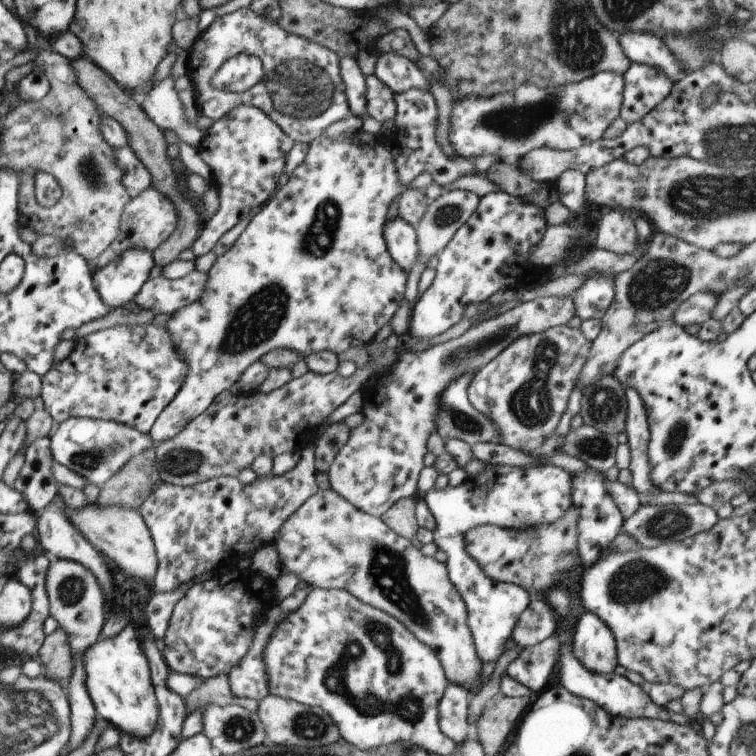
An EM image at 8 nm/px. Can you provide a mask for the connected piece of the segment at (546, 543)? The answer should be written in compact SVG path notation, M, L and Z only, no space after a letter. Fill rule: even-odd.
M571 505L564 516L560 516L558 520L554 520L552 524L540 524L536 528L504 528L502 526L484 525L471 528L466 532L464 540L466 540L466 552L478 562L478 566L482 568L482 572L494 580L495 583L515 584L523 588L524 594L528 594L531 590L536 592L547 592L551 588L562 584L566 578L564 574L568 574L573 565L581 564L578 554L578 514L580 510L576 506Z

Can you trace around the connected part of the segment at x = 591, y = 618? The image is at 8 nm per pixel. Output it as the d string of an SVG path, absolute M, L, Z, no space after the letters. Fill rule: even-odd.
M584 612L576 623L572 650L574 650L574 656L578 658L578 662L586 666L586 672L590 670L594 674L610 674L614 673L618 665L616 640L614 640L610 628L604 624L604 620L600 620L600 617L593 612Z

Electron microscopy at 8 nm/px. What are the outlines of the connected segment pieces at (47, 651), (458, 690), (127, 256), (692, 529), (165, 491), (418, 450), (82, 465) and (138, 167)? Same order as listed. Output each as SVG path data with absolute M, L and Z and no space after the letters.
M62 626L45 636L38 658L43 665L42 675L66 686L73 672L73 650Z
M449 684L438 705L440 730L456 744L466 740L473 730L467 722L470 697L466 688Z
M130 248L93 273L94 288L104 304L123 308L141 291L154 265L150 250Z
M667 504L661 506L643 506L626 520L622 522L624 533L630 534L632 538L642 547L658 547L669 542L686 540L691 536L696 536L699 532L710 530L717 522L718 515L713 508L703 504Z
M318 436L314 438L314 441L304 447L301 450L301 458L292 470L282 474L281 476L272 476L272 474L260 475L256 477L256 480L252 484L242 484L238 477L233 476L221 476L220 478L213 478L212 480L206 480L206 482L201 482L193 487L182 488L181 486L176 486L173 484L162 483L162 486L155 490L144 500L142 506L138 509L146 526L149 528L152 540L154 541L154 546L156 547L156 556L158 557L158 570L156 576L154 577L153 589L155 593L168 592L170 590L176 589L178 586L189 582L192 578L200 576L206 572L214 573L215 570L220 568L220 565L232 558L232 551L235 551L238 557L243 558L245 556L251 557L255 551L261 547L271 544L278 534L278 530L282 527L282 524L293 515L294 512L298 510L312 496L315 492L318 492L318 485L316 484L317 470L315 467L315 443Z
M569 295L562 298L558 298L558 296L535 298L531 301L525 301L505 313L498 314L494 318L472 325L460 337L432 345L426 350L414 352L407 348L404 351L401 348L399 357L394 362L388 377L384 377L384 386L380 388L383 390L379 392L382 402L375 399L366 408L362 408L361 413L364 416L364 422L351 428L346 444L339 449L330 465L328 479L331 489L338 496L346 498L350 504L354 505L354 508L359 508L362 512L378 518L381 518L401 498L416 498L418 496L419 474L425 467L424 456L429 452L428 439L434 432L438 432L436 414L440 408L440 394L444 392L444 388L452 380L456 380L458 376L462 376L466 372L477 373L521 336L526 336L526 334L530 336L530 334L538 334L550 327L567 325L575 315L574 300Z
M70 417L61 422L51 436L50 446L54 461L72 472L86 478L88 482L102 487L118 472L122 465L134 455L142 454L146 448L156 447L150 433L142 434L126 424L88 417Z
M129 145L115 148L114 158L118 168L122 170L122 186L128 190L131 197L138 196L143 190L151 187L152 178L148 168Z

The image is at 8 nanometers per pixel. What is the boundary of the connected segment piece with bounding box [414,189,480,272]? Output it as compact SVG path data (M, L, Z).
M460 189L445 190L437 199L431 201L428 210L424 212L424 216L418 224L418 228L415 229L419 251L414 270L422 272L430 262L436 261L438 254L444 250L458 228L476 212L479 202L480 198L476 193Z

